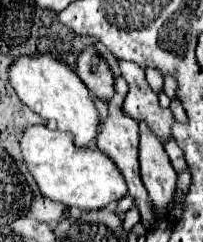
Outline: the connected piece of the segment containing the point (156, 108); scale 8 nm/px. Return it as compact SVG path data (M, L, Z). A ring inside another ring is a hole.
M120 61L120 69L122 77L130 85L128 97L124 101L124 113L136 121L146 121L150 129L158 135L158 139L166 141L170 137L170 125L174 123L172 111L160 107L158 97L150 89L142 67L130 61Z

